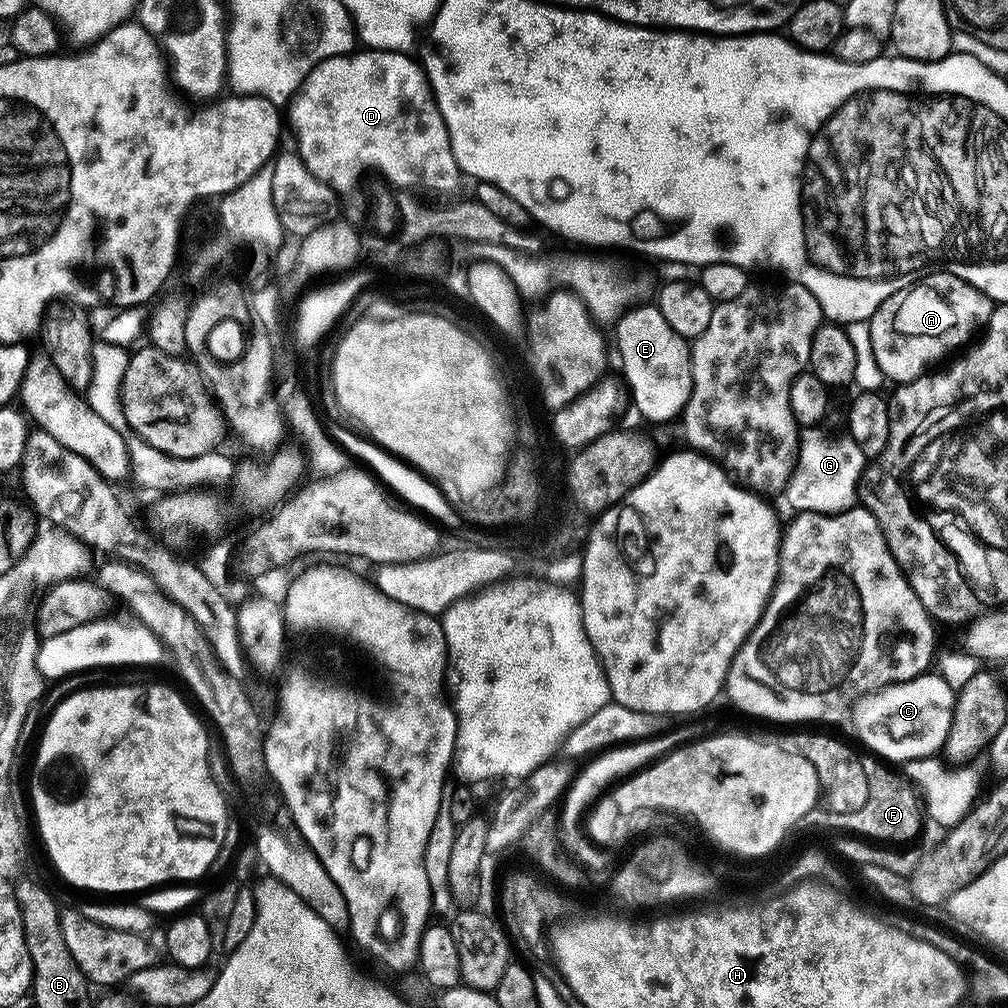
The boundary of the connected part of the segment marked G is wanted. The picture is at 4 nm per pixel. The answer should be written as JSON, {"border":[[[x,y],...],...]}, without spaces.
{"border":[[[809,429],[801,433],[800,447],[797,451],[797,465],[784,491],[793,511],[830,513],[836,515],[853,507],[858,498],[858,487],[861,473],[864,471],[868,458],[862,454],[861,447],[854,442],[852,436],[824,436],[819,429]]]}

